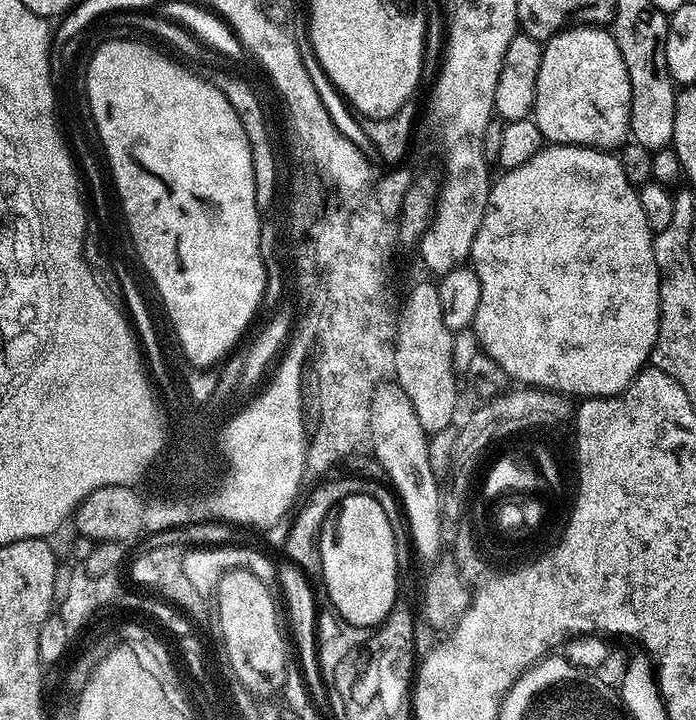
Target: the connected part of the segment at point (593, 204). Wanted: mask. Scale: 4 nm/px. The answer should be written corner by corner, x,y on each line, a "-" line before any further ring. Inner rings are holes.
549,143
541,147
540,152
530,158
530,162
522,162
522,166
509,168
500,175
504,176
497,180
495,177
489,187
486,214
482,214
482,226
478,226
470,257
470,267
481,283
474,327
483,355
494,358
501,373
509,381
516,380
512,382
524,386
539,386
545,390
565,393
572,398
620,395
649,363
660,325
660,275
652,249
654,233
646,222
646,214
642,214
639,191
628,181
626,174
622,174
619,155
599,148
582,148
578,144

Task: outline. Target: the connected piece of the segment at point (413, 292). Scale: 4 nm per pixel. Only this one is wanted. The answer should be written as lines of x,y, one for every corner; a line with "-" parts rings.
413,283
407,291
411,299
407,312
404,312
404,321
397,323
394,335
396,381
406,398
410,398
410,406
414,406
414,414
418,414
418,422
422,422
425,432
433,434
452,426
456,420
458,376
452,363
453,331
443,322
435,283

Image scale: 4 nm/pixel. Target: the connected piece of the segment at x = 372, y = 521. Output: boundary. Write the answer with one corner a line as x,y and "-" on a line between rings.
354,494
341,500
335,511
324,519
323,528
320,529
320,574
327,603
336,609
337,615
346,623
361,630
372,630
383,624
398,602
395,560
398,537
392,529
392,521
393,517
378,506
374,498

